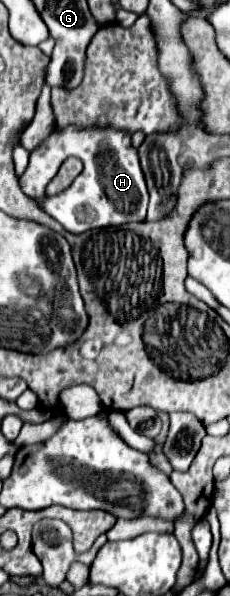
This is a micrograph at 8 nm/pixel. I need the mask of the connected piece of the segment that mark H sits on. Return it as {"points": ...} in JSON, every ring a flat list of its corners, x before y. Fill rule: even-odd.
{"points":[[67,125,53,129,53,133,29,155,29,165,19,177,19,185,25,195,41,201,43,209,57,219,67,231,83,233,89,229,115,227,131,221,145,221,149,193,141,165,137,161,137,149,131,145,131,133,113,127,79,127],[67,157,79,157,83,161,81,175,69,189,55,197,45,197,45,187,57,175,61,163]]}

